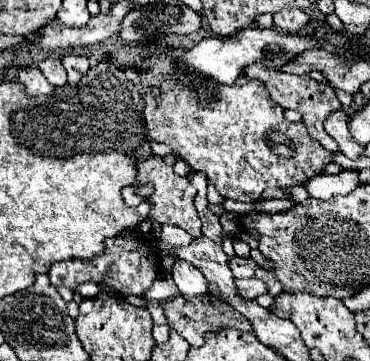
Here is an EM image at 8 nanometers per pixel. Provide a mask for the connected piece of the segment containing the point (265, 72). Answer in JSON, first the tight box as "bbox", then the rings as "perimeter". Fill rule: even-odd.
{"bbox":[244,61,342,153],"perimeter":[[[260,61],[248,65],[248,67],[244,69],[244,73],[246,73],[244,77],[246,77],[248,81],[260,81],[260,83],[264,83],[266,91],[270,93],[270,97],[272,97],[282,109],[296,109],[296,111],[302,115],[308,133],[310,133],[314,139],[318,139],[328,151],[338,153],[338,145],[336,145],[336,143],[330,139],[330,135],[324,131],[324,119],[326,119],[330,113],[342,109],[342,103],[338,101],[338,97],[336,97],[336,93],[334,93],[334,89],[332,89],[330,85],[326,85],[326,83],[322,83],[322,81],[314,81],[314,79],[310,79],[308,75],[290,75],[290,73],[272,71],[272,69],[268,69],[266,65],[262,65]]]}

